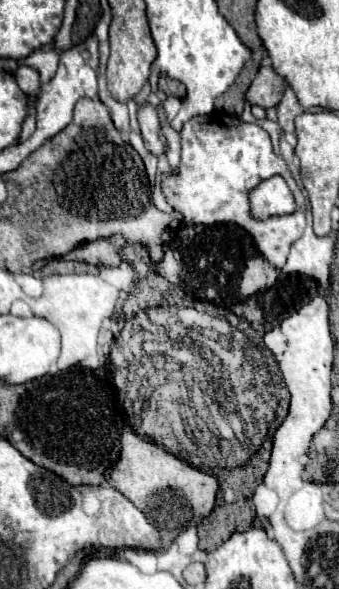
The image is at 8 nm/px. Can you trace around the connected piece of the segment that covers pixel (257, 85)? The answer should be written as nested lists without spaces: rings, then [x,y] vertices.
[[[259,68],[245,98],[261,108],[273,108],[279,104],[285,86],[285,80],[273,68]]]

